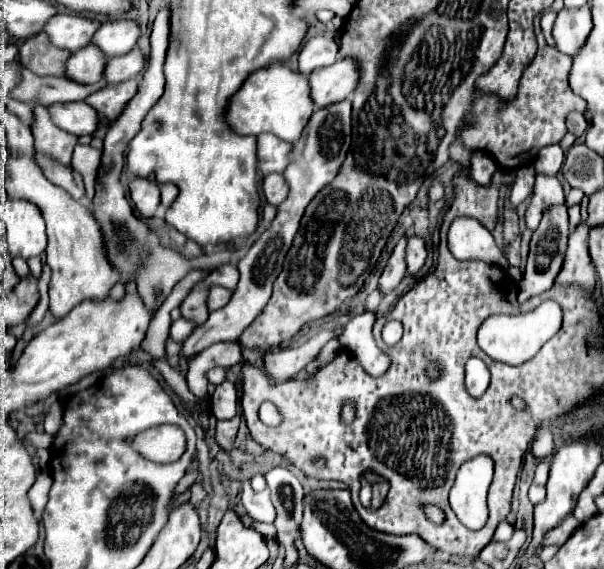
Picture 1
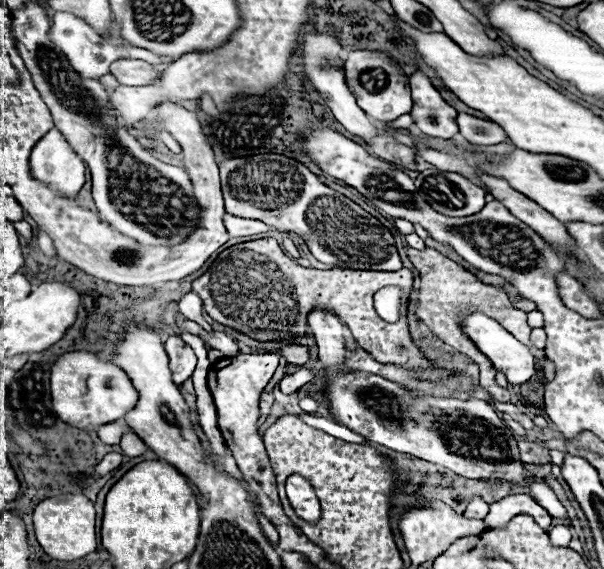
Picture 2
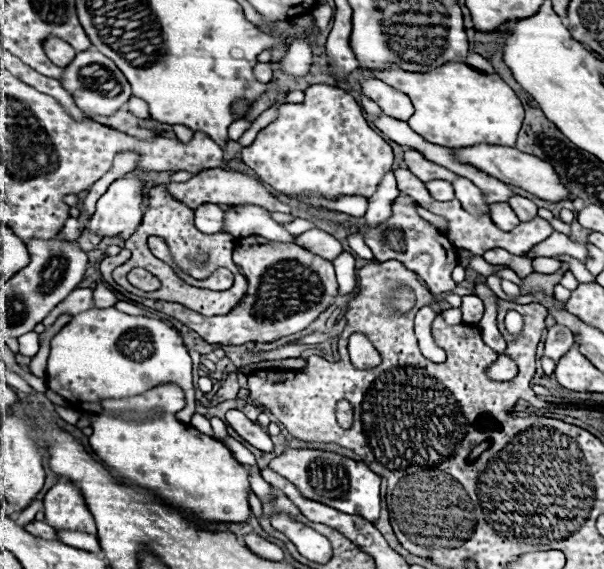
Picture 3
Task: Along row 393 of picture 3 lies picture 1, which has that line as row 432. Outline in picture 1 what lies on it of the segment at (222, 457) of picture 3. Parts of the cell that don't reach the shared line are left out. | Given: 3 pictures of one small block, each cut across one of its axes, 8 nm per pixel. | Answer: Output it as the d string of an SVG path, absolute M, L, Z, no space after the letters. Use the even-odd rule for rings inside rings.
M162 424L154 426L134 438L134 446L144 458L152 462L174 462L184 454L186 438L178 426Z

